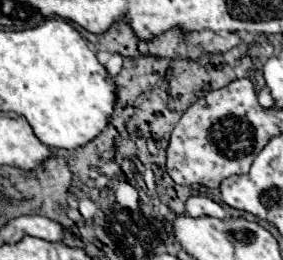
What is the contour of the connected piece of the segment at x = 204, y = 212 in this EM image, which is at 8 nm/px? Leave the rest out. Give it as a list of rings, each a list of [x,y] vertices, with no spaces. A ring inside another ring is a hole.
[[[207,196],[189,198],[185,208],[187,208],[187,214],[193,216],[193,218],[199,218],[199,216],[211,216],[211,218],[219,218],[219,220],[227,218],[225,208],[217,202],[213,202],[211,198],[207,198]]]

